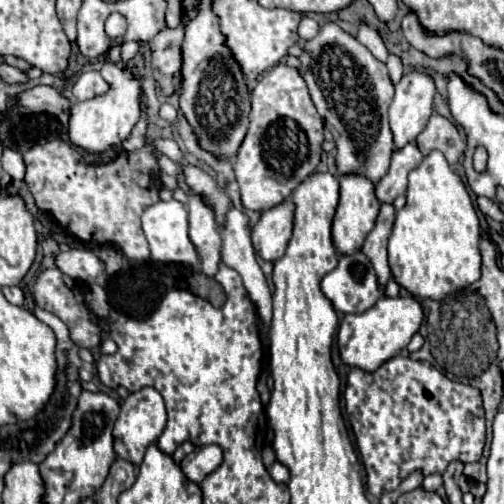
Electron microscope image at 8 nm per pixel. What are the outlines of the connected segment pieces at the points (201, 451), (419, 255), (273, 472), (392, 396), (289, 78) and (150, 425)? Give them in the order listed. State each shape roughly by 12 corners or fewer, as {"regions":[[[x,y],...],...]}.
{"regions":[[[216,444],[198,446],[182,462],[182,474],[200,484],[222,462]],[[442,152],[410,172],[394,280],[442,300],[480,276],[480,222]],[[274,462],[268,472],[276,482],[286,484],[290,470]],[[394,356],[344,398],[374,496],[478,462],[480,392]],[[300,72],[252,90],[234,160],[242,206],[288,200],[318,166],[324,124]],[[158,390],[132,392],[114,424],[114,452],[138,466],[166,428]]]}

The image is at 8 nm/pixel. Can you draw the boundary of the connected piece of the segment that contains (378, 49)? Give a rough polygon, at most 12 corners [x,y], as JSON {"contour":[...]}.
{"contour":[[366,24],[358,26],[356,38],[386,62],[388,50],[380,34]]}

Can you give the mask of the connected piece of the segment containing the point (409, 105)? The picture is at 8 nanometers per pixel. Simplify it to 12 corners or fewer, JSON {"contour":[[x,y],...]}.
{"contour":[[404,74],[388,110],[394,148],[414,142],[432,114],[434,80]]}

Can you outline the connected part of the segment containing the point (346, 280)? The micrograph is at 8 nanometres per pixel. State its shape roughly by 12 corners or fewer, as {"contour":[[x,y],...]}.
{"contour":[[362,252],[340,256],[320,288],[334,310],[364,312],[382,298]]}

